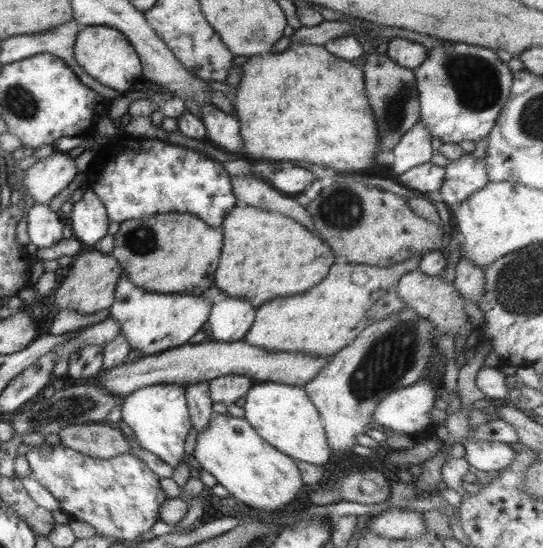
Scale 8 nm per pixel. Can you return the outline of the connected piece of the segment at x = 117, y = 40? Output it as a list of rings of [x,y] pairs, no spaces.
[[[86,26],[77,35],[73,54],[77,64],[100,84],[121,92],[139,91],[152,83],[143,74],[141,60],[122,32],[106,26]]]

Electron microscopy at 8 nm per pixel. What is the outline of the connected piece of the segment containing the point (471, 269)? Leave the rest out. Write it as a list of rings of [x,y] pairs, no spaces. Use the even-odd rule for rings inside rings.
[[[463,255],[456,265],[456,277],[452,284],[464,298],[468,298],[478,305],[478,300],[482,300],[482,296],[484,296],[482,293],[484,270],[476,264],[472,264]]]

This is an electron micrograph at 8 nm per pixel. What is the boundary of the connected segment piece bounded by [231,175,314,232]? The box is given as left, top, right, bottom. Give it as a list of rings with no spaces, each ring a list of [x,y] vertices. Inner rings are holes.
[[[253,175],[231,177],[231,186],[238,204],[284,214],[314,232],[308,212],[304,210],[304,205],[300,208],[301,205],[296,201],[295,196],[275,190],[270,183],[255,178]]]

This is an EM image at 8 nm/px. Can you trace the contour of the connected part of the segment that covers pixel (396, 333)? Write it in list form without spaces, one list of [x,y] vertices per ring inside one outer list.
[[[404,308],[396,315],[388,319],[368,325],[358,334],[358,338],[336,352],[330,357],[330,362],[314,376],[310,382],[304,384],[303,389],[310,397],[312,404],[320,413],[320,420],[326,433],[326,440],[332,450],[332,457],[342,456],[346,452],[352,451],[352,446],[356,444],[356,436],[368,432],[374,424],[374,411],[381,400],[384,400],[390,392],[404,388],[418,382],[423,376],[423,372],[429,367],[432,358],[433,343],[432,332],[436,327],[428,320],[419,318],[412,308]]]

